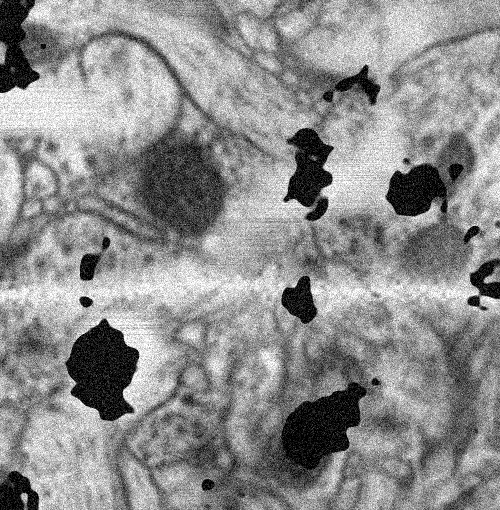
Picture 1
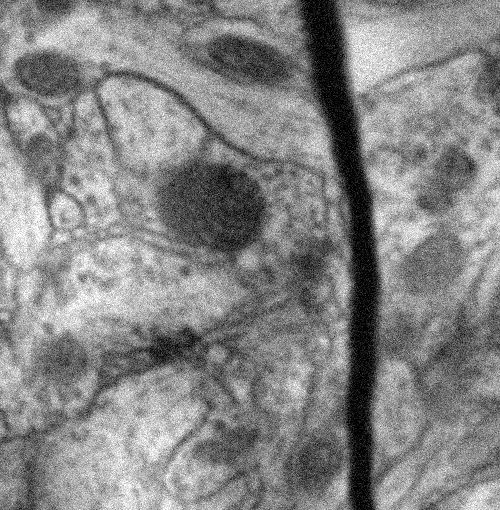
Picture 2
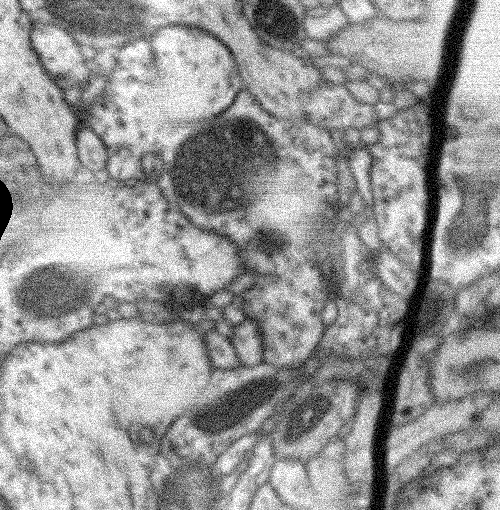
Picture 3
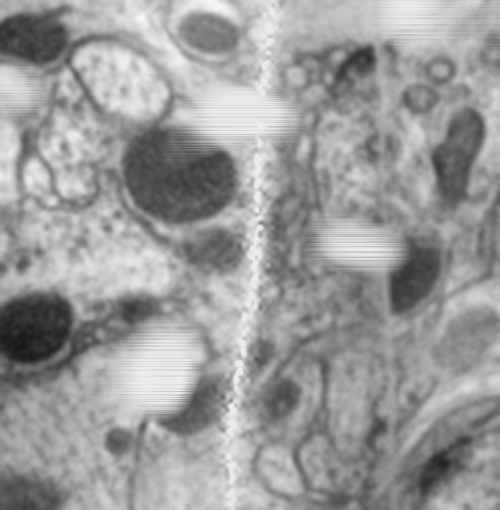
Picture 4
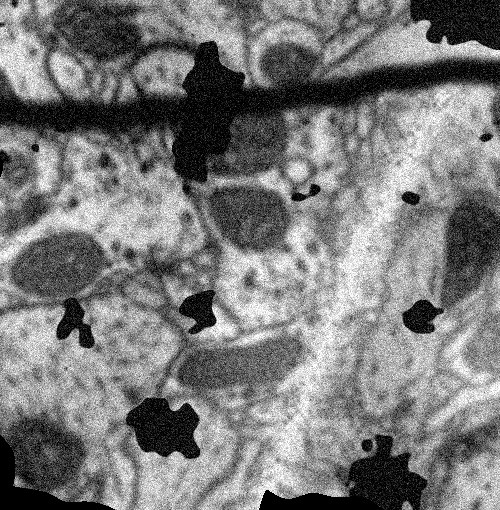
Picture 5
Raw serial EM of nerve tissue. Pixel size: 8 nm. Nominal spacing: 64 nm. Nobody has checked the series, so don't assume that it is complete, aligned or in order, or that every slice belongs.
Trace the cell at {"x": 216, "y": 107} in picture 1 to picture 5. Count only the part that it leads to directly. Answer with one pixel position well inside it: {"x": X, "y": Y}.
{"x": 97, "y": 0}

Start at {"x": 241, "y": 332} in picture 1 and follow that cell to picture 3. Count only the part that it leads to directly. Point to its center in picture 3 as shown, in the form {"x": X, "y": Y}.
{"x": 247, "y": 340}

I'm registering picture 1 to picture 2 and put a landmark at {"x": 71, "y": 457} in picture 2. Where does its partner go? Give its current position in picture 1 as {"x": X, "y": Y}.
{"x": 47, "y": 423}

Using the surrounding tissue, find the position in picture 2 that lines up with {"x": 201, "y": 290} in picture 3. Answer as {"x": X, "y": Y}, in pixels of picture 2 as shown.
{"x": 191, "y": 330}

